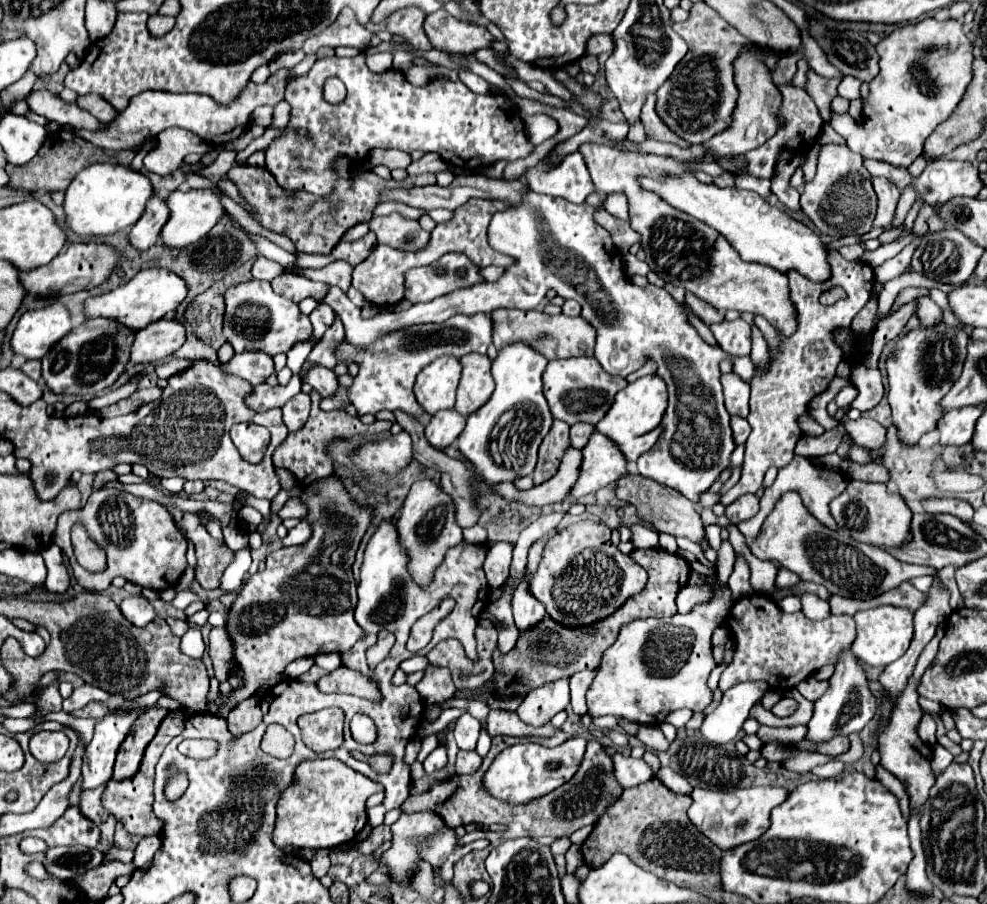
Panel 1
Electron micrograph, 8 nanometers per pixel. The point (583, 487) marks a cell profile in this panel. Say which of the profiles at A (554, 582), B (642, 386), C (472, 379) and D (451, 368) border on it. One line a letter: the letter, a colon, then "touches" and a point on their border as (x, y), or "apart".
A: apart
B: touches (613, 443)
C: apart
D: apart

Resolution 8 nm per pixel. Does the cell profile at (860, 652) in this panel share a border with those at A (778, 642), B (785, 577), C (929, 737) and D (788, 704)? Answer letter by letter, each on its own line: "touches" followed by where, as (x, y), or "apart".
A: touches (856, 631)
B: apart
C: apart
D: apart

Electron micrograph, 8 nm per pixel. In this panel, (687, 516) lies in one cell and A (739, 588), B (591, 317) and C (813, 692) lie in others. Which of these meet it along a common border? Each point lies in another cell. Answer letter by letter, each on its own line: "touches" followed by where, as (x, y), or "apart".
A: apart
B: touches (668, 486)
C: apart

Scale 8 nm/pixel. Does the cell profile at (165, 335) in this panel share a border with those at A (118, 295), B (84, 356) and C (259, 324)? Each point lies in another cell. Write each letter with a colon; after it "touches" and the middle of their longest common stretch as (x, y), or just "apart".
A: touches (151, 323)
B: touches (130, 348)
C: apart

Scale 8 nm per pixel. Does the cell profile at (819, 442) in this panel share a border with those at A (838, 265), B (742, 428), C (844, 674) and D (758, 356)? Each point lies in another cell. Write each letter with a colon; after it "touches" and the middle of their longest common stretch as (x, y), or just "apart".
A: touches (796, 444)
B: apart
C: apart
D: apart

